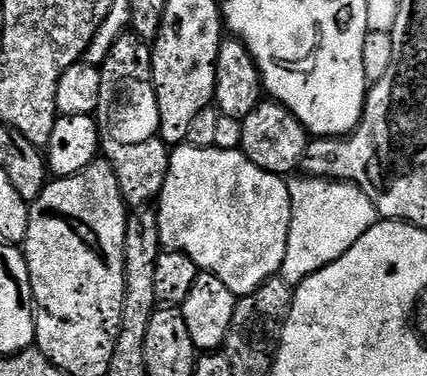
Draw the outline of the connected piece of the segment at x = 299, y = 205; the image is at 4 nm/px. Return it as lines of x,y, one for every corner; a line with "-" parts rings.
296,176
288,182
288,191
292,201
292,219
286,260
282,260
279,277
295,288
314,272
334,264
338,256
350,252
363,234
376,225
378,215
370,199
350,182

